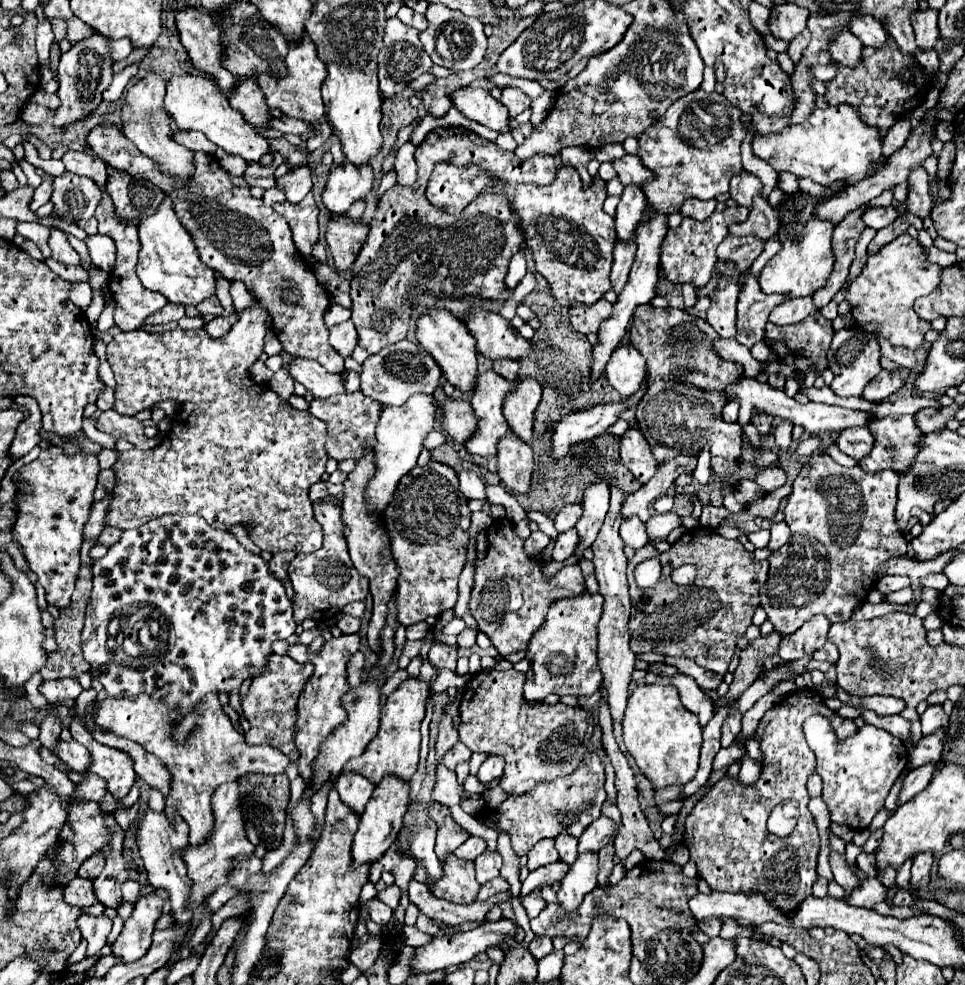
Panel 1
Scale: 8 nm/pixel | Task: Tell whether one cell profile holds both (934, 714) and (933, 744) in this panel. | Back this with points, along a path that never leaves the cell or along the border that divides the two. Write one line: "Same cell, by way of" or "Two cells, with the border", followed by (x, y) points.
Two cells, with the border (924, 737), (929, 736), (929, 734), (933, 734), (935, 730), (943, 729), (944, 743)

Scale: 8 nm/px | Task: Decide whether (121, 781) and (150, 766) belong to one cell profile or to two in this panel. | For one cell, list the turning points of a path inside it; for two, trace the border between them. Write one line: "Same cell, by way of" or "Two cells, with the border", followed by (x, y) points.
Two cells, with the border (85, 723), (85, 728), (90, 732), (93, 740), (96, 740), (99, 744), (116, 748), (116, 751), (125, 752), (126, 755), (130, 756), (136, 777)

